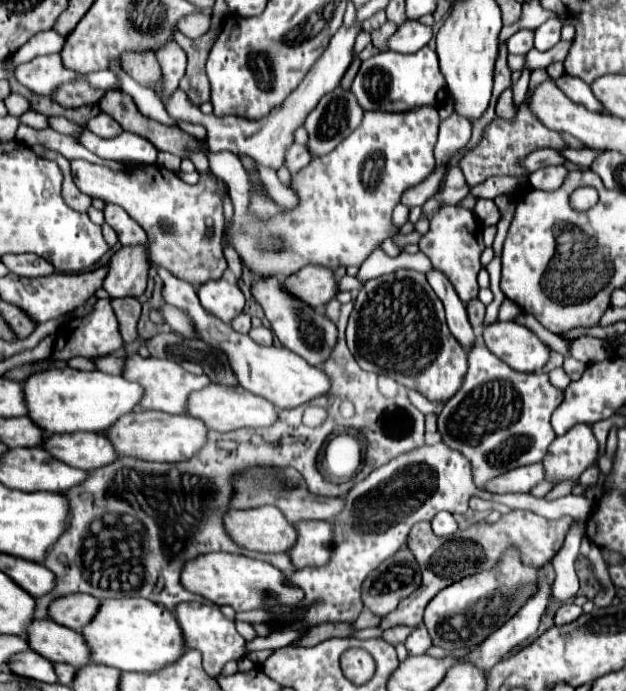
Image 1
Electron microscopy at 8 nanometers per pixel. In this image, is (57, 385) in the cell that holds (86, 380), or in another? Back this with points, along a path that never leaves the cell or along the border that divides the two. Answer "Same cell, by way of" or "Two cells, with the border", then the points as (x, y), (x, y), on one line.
Same cell, by way of (71, 388)

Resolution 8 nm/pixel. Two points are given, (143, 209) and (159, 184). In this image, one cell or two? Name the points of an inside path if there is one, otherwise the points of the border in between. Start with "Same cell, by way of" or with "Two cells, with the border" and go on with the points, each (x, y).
Same cell, by way of (151, 197)

